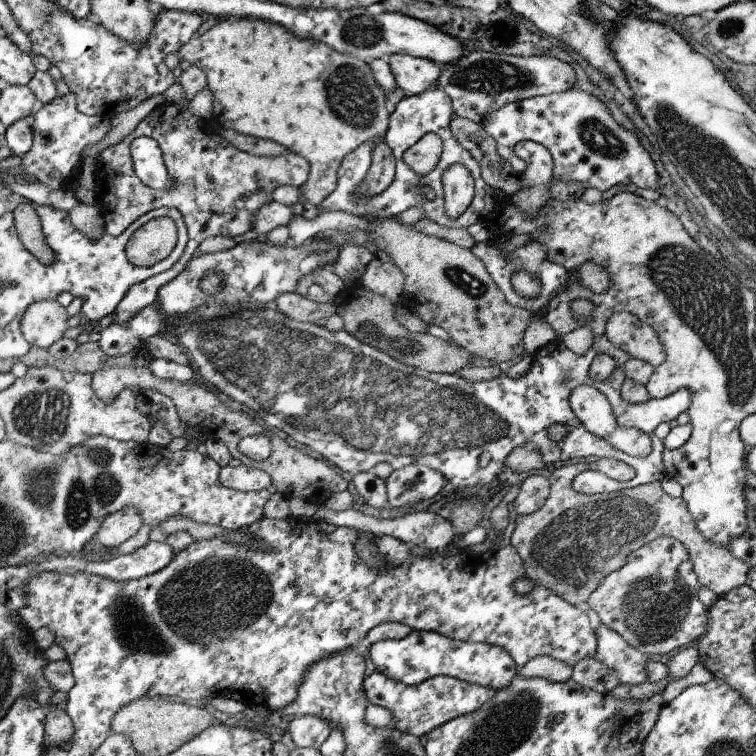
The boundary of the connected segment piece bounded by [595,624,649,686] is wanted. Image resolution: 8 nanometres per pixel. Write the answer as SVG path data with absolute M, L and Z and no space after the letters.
M600 624L595 631L597 642L595 658L616 672L620 683L638 686L648 680L644 668L649 662L647 655L632 648L617 632L604 624Z

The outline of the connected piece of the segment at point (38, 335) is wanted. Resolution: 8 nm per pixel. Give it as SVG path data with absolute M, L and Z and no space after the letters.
M38 300L23 315L22 331L31 346L47 350L69 327L66 307L54 300Z

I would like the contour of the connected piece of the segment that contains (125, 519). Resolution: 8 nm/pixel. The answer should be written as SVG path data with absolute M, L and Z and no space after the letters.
M132 507L122 508L114 514L108 515L95 535L94 543L99 548L118 548L140 530L142 516Z

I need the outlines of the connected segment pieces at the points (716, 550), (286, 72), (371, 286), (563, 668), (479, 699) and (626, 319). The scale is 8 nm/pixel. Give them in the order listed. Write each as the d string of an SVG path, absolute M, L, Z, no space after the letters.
M580 462L569 466L563 465L554 470L549 477L551 494L548 495L544 506L534 514L517 516L515 519L516 528L512 533L510 544L520 554L525 574L532 578L533 582L552 589L571 605L583 606L589 602L590 595L610 572L626 564L626 559L631 552L642 548L660 536L668 536L680 540L686 546L702 588L708 588L717 596L722 596L730 592L732 588L746 585L749 566L742 560L738 560L727 546L714 544L700 534L687 509L686 501L682 497L670 497L662 489L660 481L638 485L632 489L622 489L610 494L582 495L581 492L576 492L572 481L575 476L586 471L586 468L594 468L594 464Z
M225 18L204 32L202 36L191 38L178 52L179 58L202 68L208 76L208 88L212 92L212 119L223 128L232 129L240 134L266 138L282 144L292 153L308 160L310 176L304 186L299 187L300 194L307 202L322 204L337 185L337 170L342 160L354 152L360 144L376 140L371 152L371 164L378 168L378 192L383 192L395 177L395 156L386 144L384 134L390 122L386 110L386 94L378 86L370 63L340 54L318 42L300 40L288 34L282 26L244 20L244 18Z
M375 250L359 283L362 284L362 289L370 290L397 304L404 290L404 274L384 250Z
M534 656L526 664L518 669L521 677L544 678L552 682L565 682L570 680L573 673L573 666L552 656Z
M376 670L364 679L363 689L368 702L392 712L391 726L418 738L424 738L431 730L446 724L456 716L474 712L476 708L480 708L480 704L486 704L497 692L492 688L470 684L448 675L438 675L425 680L422 684L410 686L400 684Z
M629 312L614 313L605 326L605 335L616 347L654 367L666 360L664 346L656 331Z

